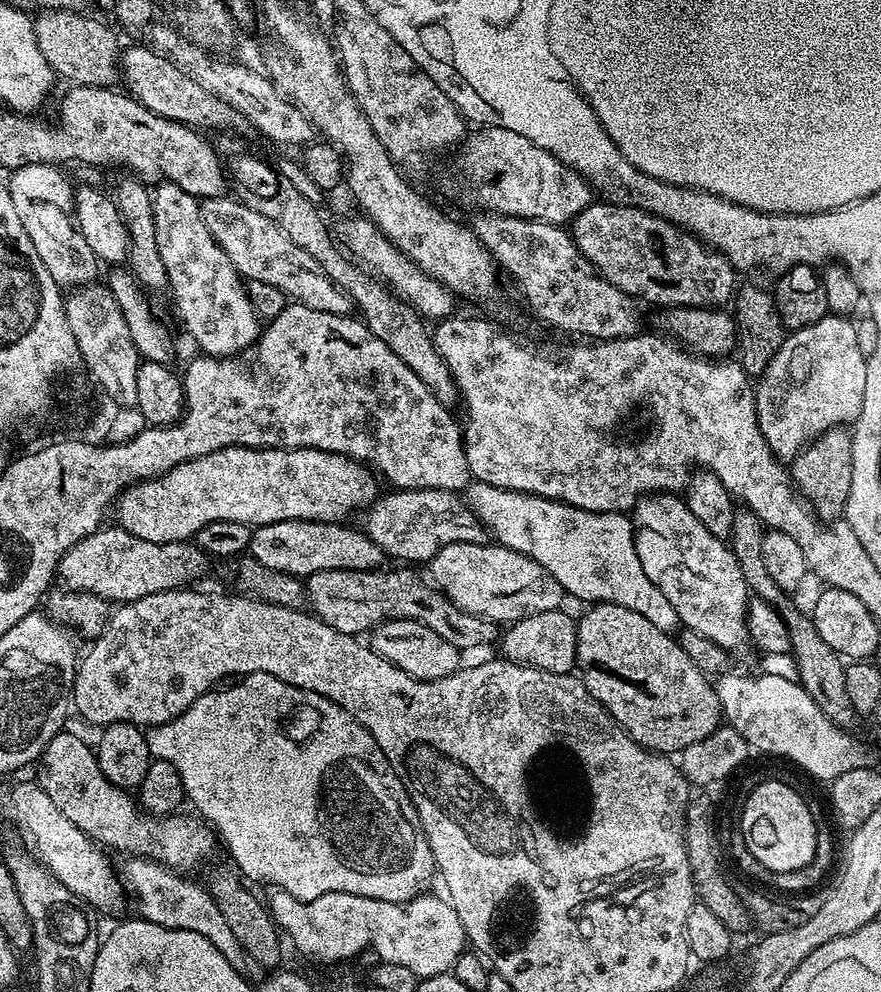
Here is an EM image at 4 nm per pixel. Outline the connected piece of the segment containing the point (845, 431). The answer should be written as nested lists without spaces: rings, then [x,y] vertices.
[[[841,426],[831,428],[829,432],[823,432],[816,440],[802,449],[796,455],[796,459],[791,461],[789,467],[789,475],[793,481],[793,485],[805,501],[811,504],[813,512],[820,520],[825,522],[837,521],[847,509],[849,494],[854,490],[853,482],[853,466],[852,466],[852,433],[847,427]]]

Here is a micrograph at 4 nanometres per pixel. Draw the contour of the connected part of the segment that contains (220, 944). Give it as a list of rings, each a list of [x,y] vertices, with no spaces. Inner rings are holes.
[[[128,858],[124,865],[119,865],[118,875],[123,883],[125,893],[136,899],[136,908],[139,919],[149,920],[158,926],[166,926],[170,930],[190,930],[202,934],[206,942],[210,942],[238,970],[241,974],[247,973],[250,961],[244,955],[238,938],[234,938],[234,930],[226,922],[222,910],[218,910],[218,904],[208,893],[203,883],[195,884],[188,880],[187,875],[181,874],[173,869],[167,868],[165,864],[159,864],[156,860],[147,858]]]

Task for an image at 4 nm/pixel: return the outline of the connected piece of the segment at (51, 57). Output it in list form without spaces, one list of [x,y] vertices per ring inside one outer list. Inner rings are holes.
[[[50,11],[39,13],[33,21],[35,38],[46,60],[61,79],[68,79],[69,83],[81,87],[113,87],[119,81],[119,53],[118,38],[115,32],[106,24],[82,12]]]

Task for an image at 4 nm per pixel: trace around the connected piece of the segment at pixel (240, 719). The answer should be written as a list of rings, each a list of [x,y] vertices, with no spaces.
[[[250,672],[239,677],[229,688],[209,690],[198,697],[178,718],[169,724],[158,724],[147,729],[148,749],[153,760],[168,760],[174,770],[178,770],[184,787],[187,803],[193,804],[195,811],[207,823],[211,824],[221,845],[228,847],[232,855],[231,863],[245,881],[257,880],[260,884],[272,884],[273,889],[290,894],[299,900],[322,898],[322,894],[345,892],[374,898],[382,902],[405,904],[425,891],[428,879],[436,872],[434,854],[428,845],[428,839],[414,815],[412,801],[407,788],[396,777],[396,771],[390,767],[382,750],[374,742],[372,735],[354,719],[349,712],[330,702],[322,694],[302,690],[293,684],[282,682],[270,674]]]

